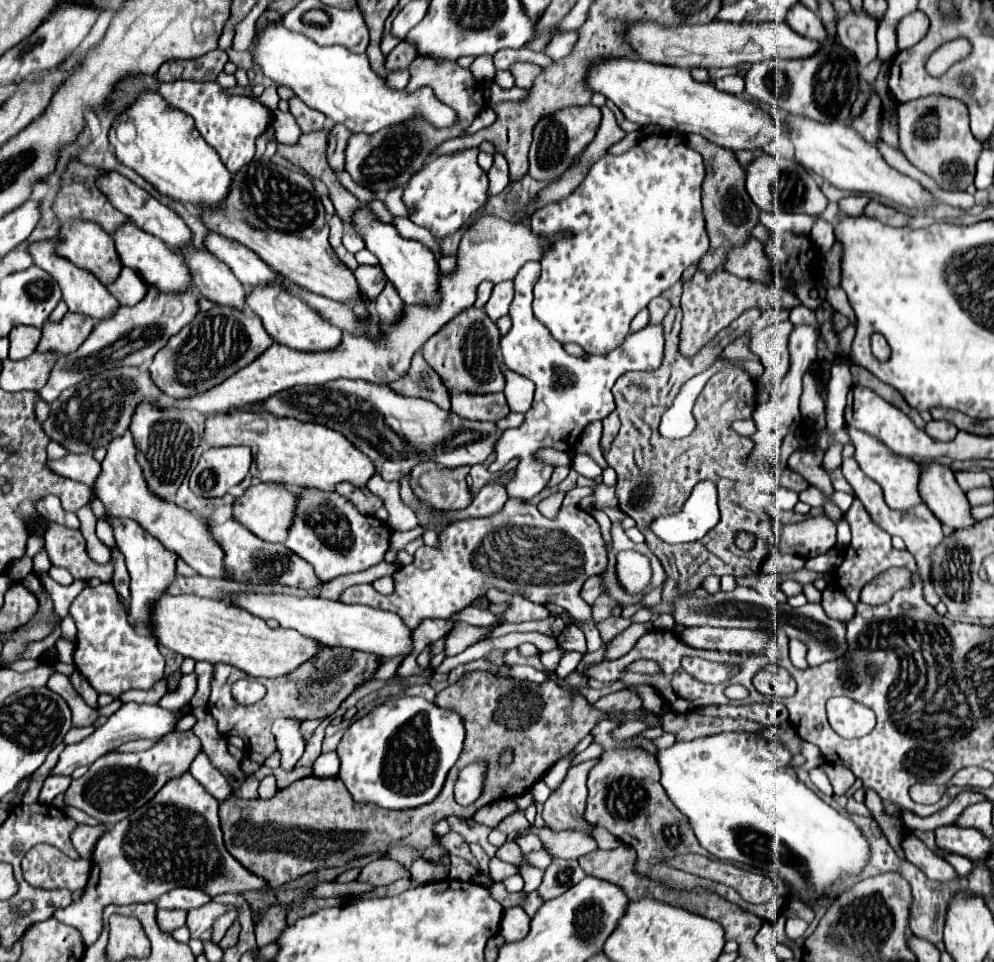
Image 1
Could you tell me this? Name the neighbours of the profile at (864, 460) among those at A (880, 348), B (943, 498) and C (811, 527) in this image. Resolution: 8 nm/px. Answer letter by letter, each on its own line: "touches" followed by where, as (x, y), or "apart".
A: apart
B: touches (918, 483)
C: apart

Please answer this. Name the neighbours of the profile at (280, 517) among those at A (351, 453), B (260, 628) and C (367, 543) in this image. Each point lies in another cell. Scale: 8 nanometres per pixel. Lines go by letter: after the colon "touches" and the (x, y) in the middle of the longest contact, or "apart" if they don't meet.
A: touches (275, 483)
B: apart
C: touches (294, 512)

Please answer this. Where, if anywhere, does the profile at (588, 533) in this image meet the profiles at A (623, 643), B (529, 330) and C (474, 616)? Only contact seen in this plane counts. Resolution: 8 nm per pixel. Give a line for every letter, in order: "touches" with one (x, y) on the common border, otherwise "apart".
A: apart
B: touches (519, 499)
C: touches (460, 611)

